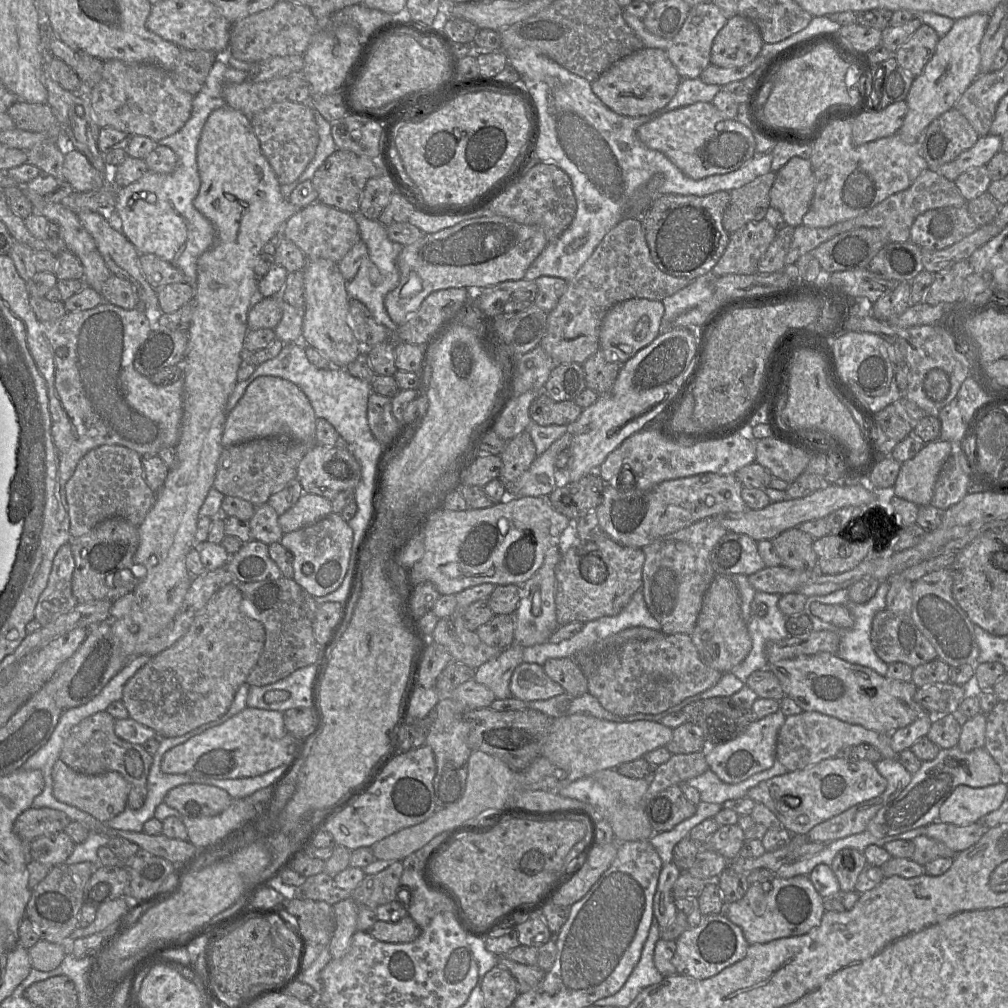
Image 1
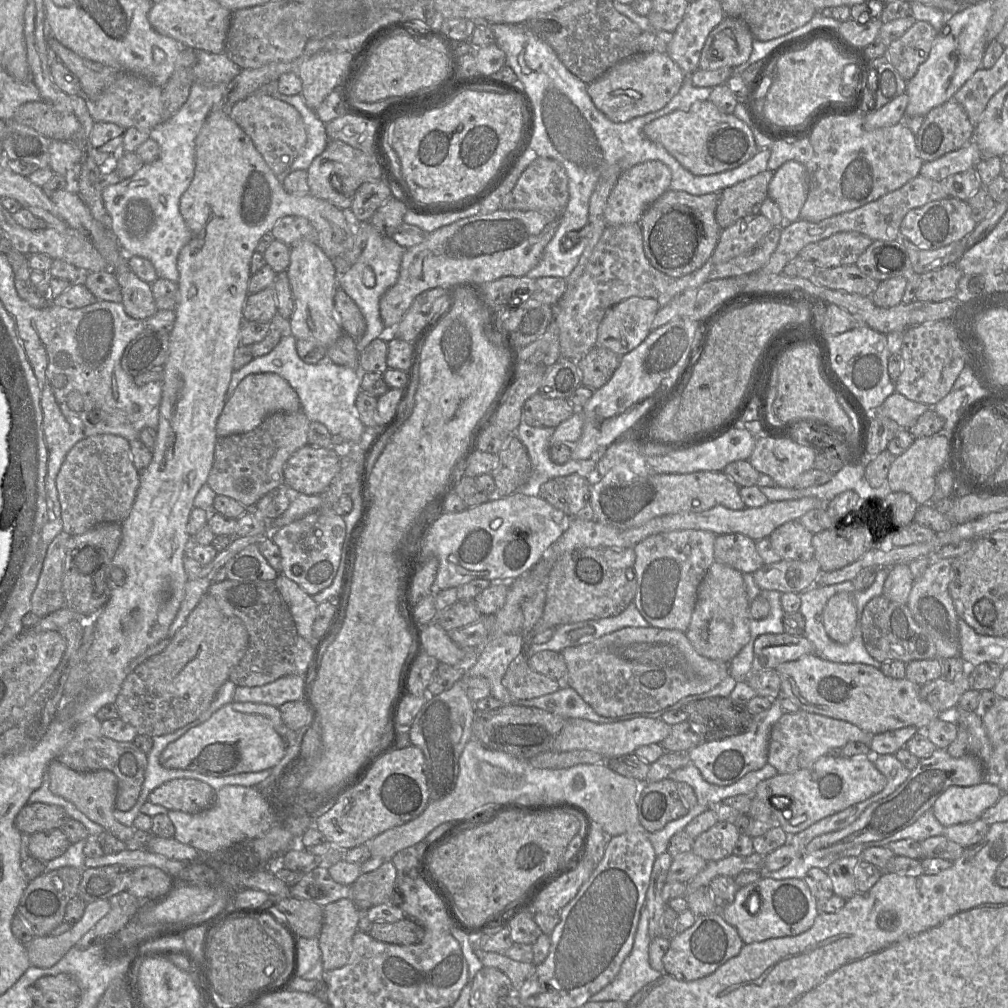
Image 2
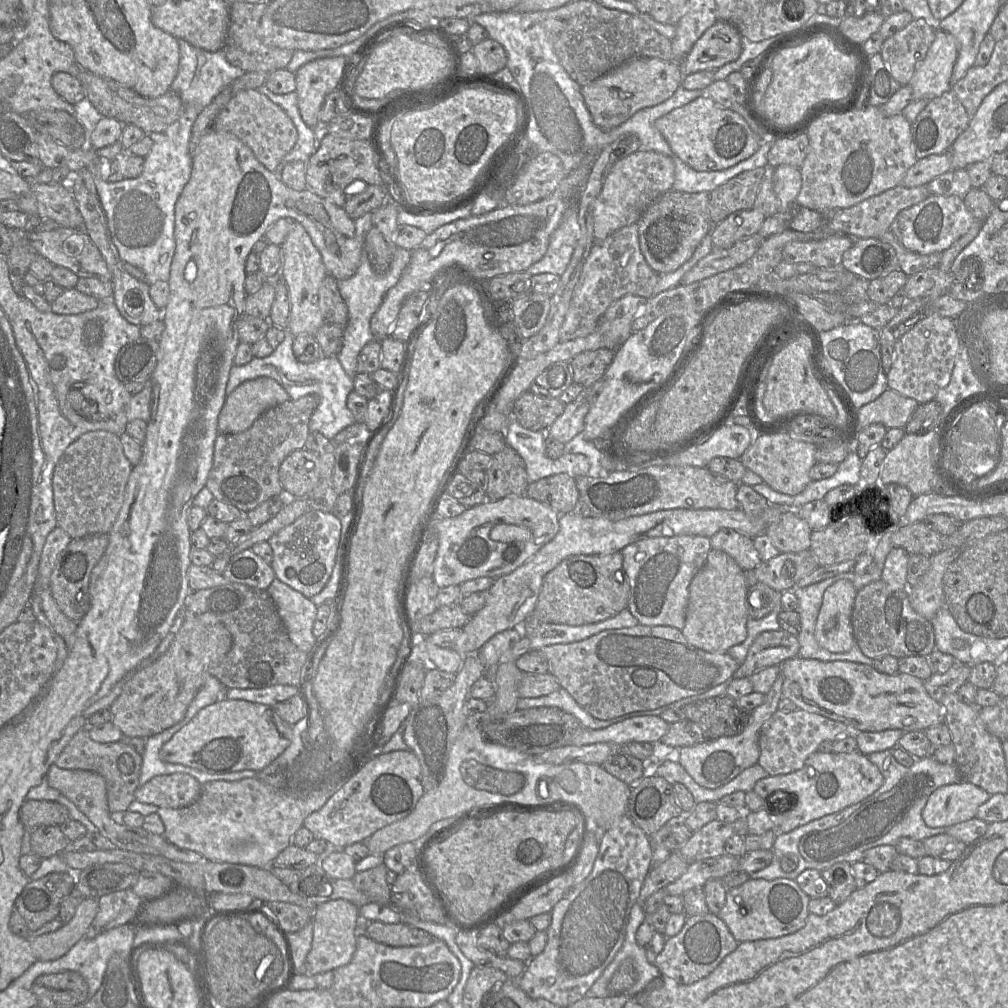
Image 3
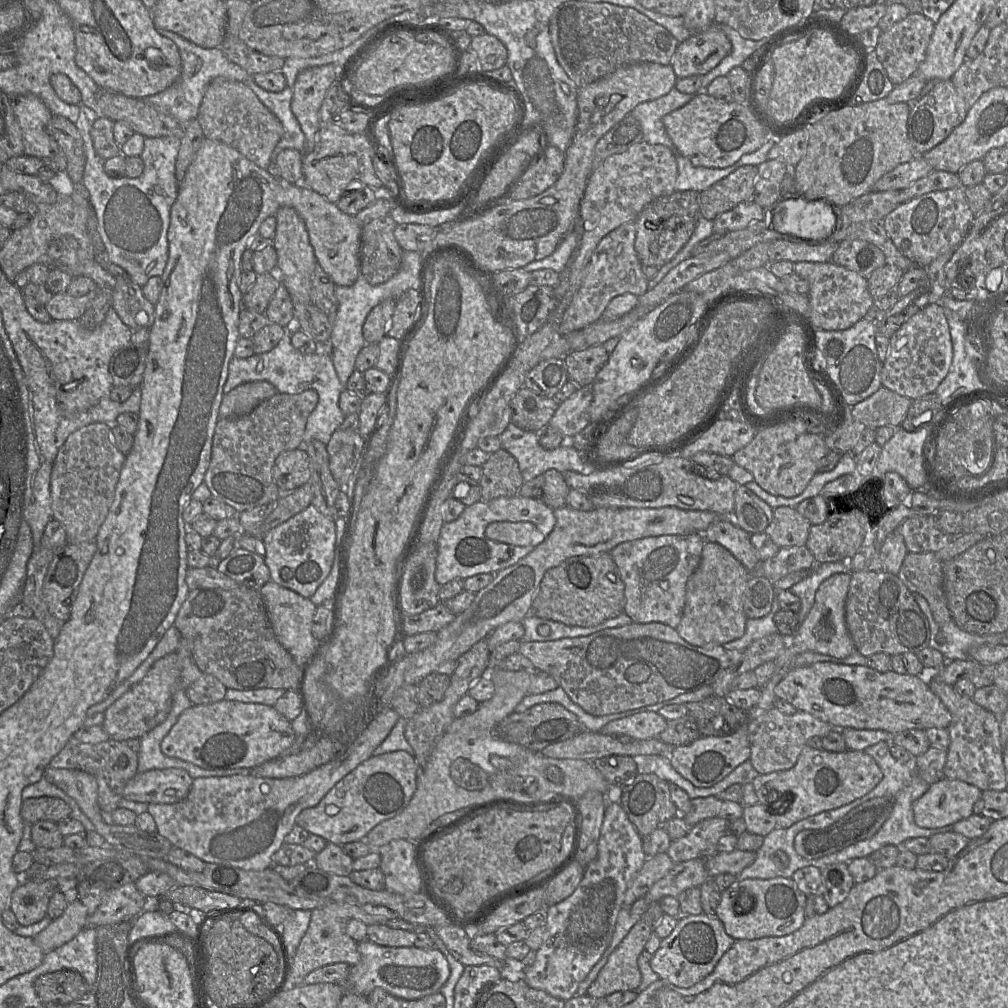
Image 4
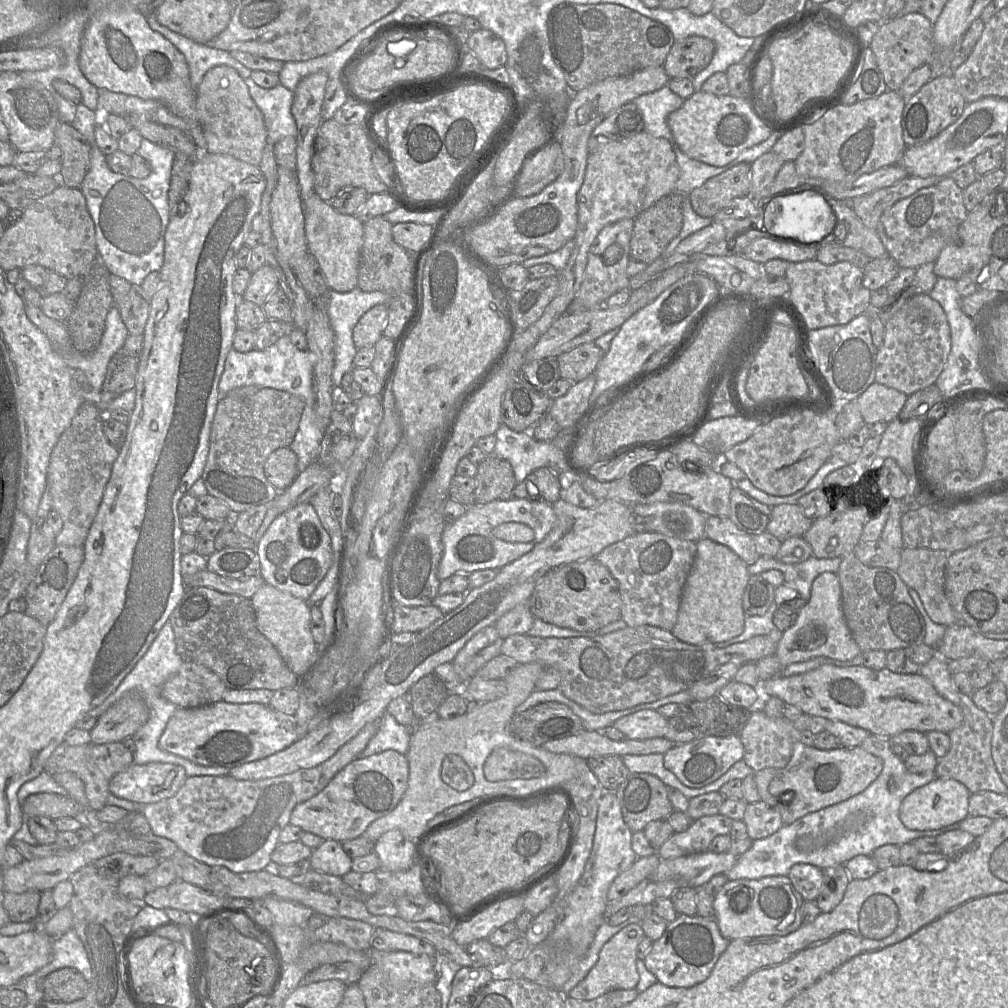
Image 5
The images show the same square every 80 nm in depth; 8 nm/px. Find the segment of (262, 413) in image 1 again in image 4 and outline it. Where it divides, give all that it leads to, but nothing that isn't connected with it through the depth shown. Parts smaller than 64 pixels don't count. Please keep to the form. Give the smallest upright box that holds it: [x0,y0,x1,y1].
[219,381,277,418]

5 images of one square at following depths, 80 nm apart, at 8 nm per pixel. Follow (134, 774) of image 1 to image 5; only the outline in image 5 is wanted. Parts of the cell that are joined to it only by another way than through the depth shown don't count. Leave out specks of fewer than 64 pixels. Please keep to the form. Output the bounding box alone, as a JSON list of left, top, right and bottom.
[44,742,134,811]

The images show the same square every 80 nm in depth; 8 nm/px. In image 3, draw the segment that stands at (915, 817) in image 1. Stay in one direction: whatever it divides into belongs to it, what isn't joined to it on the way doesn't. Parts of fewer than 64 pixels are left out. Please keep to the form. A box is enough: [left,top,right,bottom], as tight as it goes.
[798,756,960,861]

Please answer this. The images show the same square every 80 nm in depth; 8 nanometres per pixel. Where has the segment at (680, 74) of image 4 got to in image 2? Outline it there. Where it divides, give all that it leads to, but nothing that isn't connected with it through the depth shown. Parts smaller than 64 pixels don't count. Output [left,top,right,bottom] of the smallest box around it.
[699,17,754,69]

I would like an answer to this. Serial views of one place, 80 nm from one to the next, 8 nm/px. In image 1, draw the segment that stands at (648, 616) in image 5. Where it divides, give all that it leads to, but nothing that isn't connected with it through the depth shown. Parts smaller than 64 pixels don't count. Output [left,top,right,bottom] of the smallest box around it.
[641,518,727,634]

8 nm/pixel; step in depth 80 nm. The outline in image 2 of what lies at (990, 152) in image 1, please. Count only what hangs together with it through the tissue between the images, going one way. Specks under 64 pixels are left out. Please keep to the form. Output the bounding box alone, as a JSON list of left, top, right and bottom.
[919,141,982,181]

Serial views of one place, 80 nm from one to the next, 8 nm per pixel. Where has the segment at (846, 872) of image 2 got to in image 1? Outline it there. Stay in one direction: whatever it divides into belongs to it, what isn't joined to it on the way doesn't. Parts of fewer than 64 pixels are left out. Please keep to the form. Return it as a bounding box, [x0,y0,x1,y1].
[830,848,867,891]

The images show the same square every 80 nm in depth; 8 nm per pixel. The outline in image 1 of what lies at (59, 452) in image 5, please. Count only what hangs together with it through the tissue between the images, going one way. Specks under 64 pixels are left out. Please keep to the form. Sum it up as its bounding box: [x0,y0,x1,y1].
[65,444,156,538]

